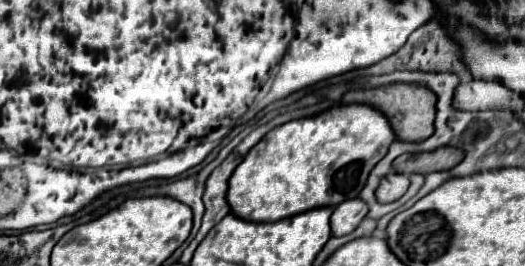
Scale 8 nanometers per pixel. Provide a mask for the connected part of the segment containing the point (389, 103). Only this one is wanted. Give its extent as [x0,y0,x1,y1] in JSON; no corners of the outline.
[339,84,435,142]

